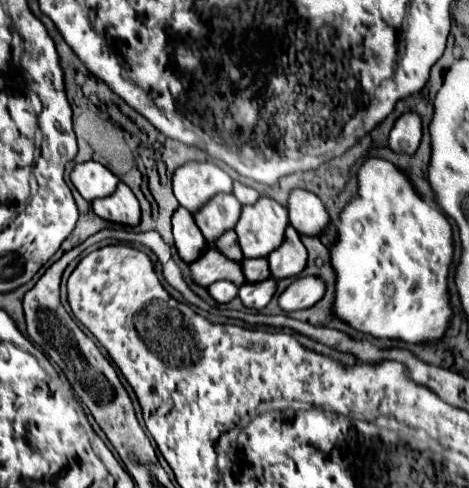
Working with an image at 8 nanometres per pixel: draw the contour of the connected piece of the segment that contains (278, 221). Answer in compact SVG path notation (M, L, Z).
M262 195L260 201L256 201L254 205L244 205L242 207L242 215L240 215L234 231L238 233L244 257L268 257L268 253L272 253L272 249L276 249L280 245L280 241L284 239L284 229L286 227L288 227L286 207L282 207L280 203L276 203L270 197Z

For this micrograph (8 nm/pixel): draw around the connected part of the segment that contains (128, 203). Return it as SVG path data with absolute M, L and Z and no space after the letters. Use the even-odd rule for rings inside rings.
M118 183L118 189L102 199L92 201L92 211L110 223L120 223L120 225L138 225L140 223L140 205L134 193L130 191L128 185Z

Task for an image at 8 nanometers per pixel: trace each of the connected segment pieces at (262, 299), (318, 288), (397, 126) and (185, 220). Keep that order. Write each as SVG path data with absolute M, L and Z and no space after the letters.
M266 279L260 283L244 283L238 291L238 297L242 299L242 303L250 309L262 309L270 303L270 299L276 293L276 281L274 279Z
M298 277L280 293L278 305L286 313L308 309L314 303L318 303L322 295L324 295L324 283L318 277Z
M404 113L396 119L390 131L390 149L396 153L412 155L422 139L422 119L418 113Z
M178 207L176 213L172 215L172 233L182 261L192 263L204 253L206 239L202 237L200 229L192 221L192 213L188 213L188 209Z

